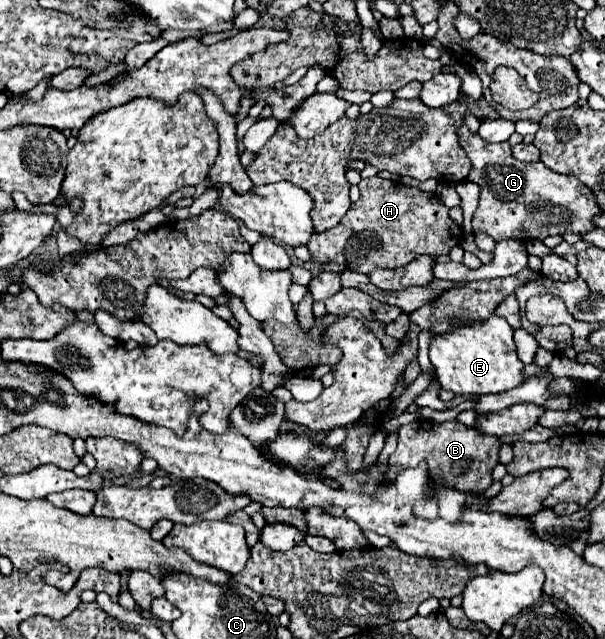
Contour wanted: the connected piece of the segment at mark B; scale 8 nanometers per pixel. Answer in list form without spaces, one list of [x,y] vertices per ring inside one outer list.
[[[447,421],[443,425],[433,425],[425,427],[419,423],[419,427],[401,425],[399,427],[399,437],[397,437],[397,449],[389,457],[389,477],[393,479],[399,469],[411,467],[413,463],[419,461],[429,461],[429,467],[433,473],[443,477],[449,485],[461,491],[469,493],[483,493],[493,485],[493,469],[499,463],[499,449],[501,441],[495,435],[485,435],[477,429],[465,427],[459,421]]]

